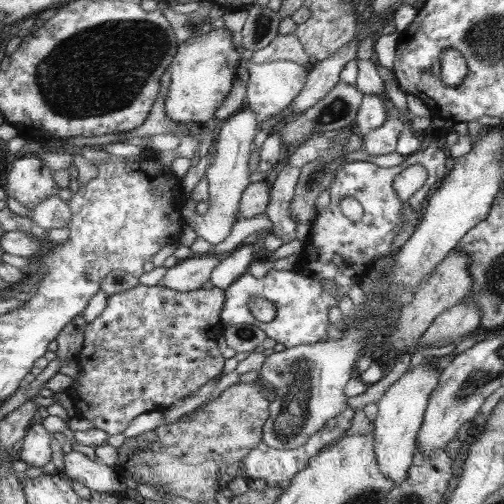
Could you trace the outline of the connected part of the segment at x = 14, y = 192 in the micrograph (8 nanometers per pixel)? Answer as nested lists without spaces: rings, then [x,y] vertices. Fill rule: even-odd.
[[[33,155],[15,158],[6,180],[6,193],[31,210],[50,196],[58,186],[52,180],[52,168]]]

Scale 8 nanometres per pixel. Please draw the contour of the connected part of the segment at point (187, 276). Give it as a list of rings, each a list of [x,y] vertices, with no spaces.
[[[207,253],[178,261],[173,268],[167,270],[159,284],[180,292],[201,289],[202,285],[210,280],[211,273],[220,263],[220,258],[221,256]]]

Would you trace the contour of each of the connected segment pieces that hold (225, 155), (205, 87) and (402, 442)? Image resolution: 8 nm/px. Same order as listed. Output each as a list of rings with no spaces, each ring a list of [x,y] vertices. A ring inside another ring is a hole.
[[[245,106],[236,112],[231,119],[226,118],[218,140],[214,143],[214,160],[204,175],[209,184],[208,210],[205,214],[191,214],[188,226],[191,226],[197,236],[210,242],[213,246],[220,244],[226,236],[232,232],[232,226],[238,220],[236,212],[239,212],[240,199],[250,183],[248,160],[252,153],[254,139],[259,134],[258,117],[255,110]]]
[[[226,27],[210,30],[207,34],[185,40],[172,60],[170,86],[164,100],[167,118],[175,123],[202,125],[217,116],[217,111],[230,94],[236,78],[241,54],[232,48],[232,32]]]
[[[430,360],[421,362],[414,369],[404,373],[377,402],[378,413],[373,420],[374,452],[383,474],[397,486],[408,477],[408,468],[413,462],[419,430],[423,426],[431,394],[439,386],[441,370],[430,363]]]

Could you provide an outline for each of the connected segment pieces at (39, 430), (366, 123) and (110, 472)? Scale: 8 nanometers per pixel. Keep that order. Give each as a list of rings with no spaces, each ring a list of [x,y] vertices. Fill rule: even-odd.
[[[42,423],[32,424],[24,436],[20,459],[31,466],[44,467],[52,458],[50,434],[42,428]]]
[[[376,93],[364,94],[354,122],[354,133],[359,136],[368,135],[383,126],[384,122],[387,122],[384,99]]]
[[[78,451],[64,453],[62,474],[71,482],[80,480],[90,491],[103,494],[125,494],[127,484],[114,467],[92,461],[86,454]]]

